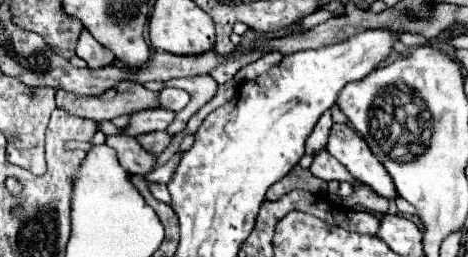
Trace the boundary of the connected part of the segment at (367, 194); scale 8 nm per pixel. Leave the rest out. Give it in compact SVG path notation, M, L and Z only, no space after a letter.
M355 185L355 191L351 195L351 201L347 201L349 205L361 205L365 209L371 209L375 213L387 213L387 199L379 197L377 193L361 187L361 185Z

